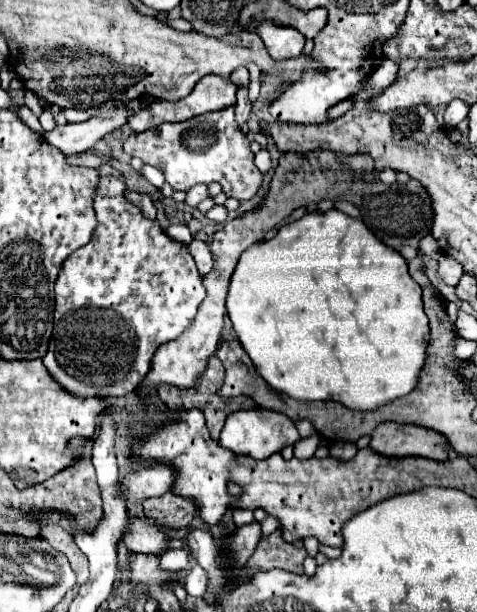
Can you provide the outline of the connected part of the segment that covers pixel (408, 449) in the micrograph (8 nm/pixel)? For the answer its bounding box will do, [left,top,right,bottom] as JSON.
[370,423,448,461]

